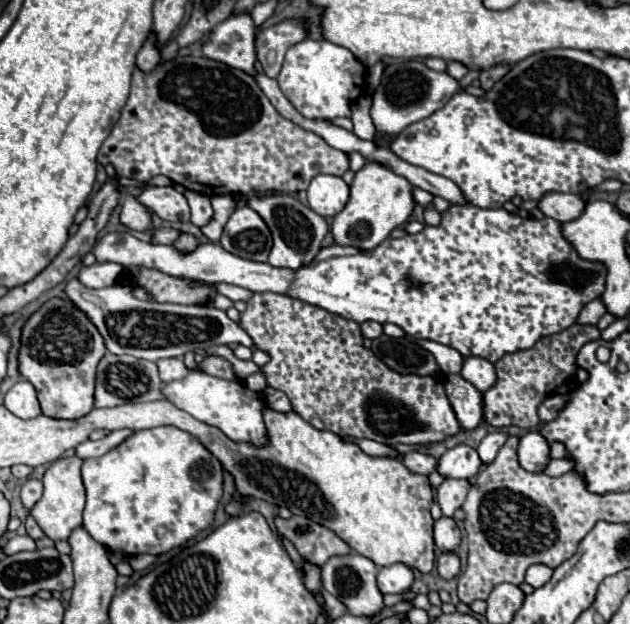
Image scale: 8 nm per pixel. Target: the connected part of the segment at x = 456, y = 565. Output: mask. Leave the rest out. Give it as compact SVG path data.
M454 551L440 553L438 559L436 559L436 569L438 569L440 577L452 579L452 577L456 577L458 571L460 571L460 557L458 557Z

